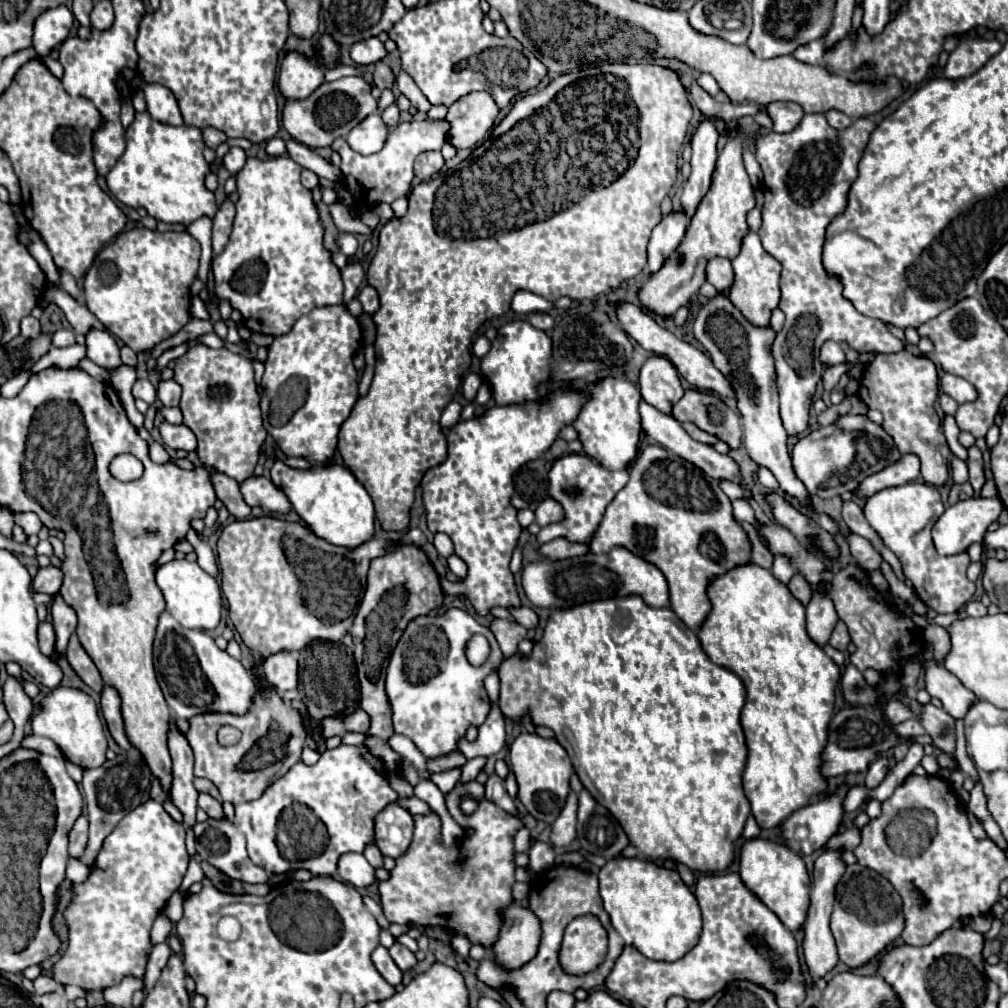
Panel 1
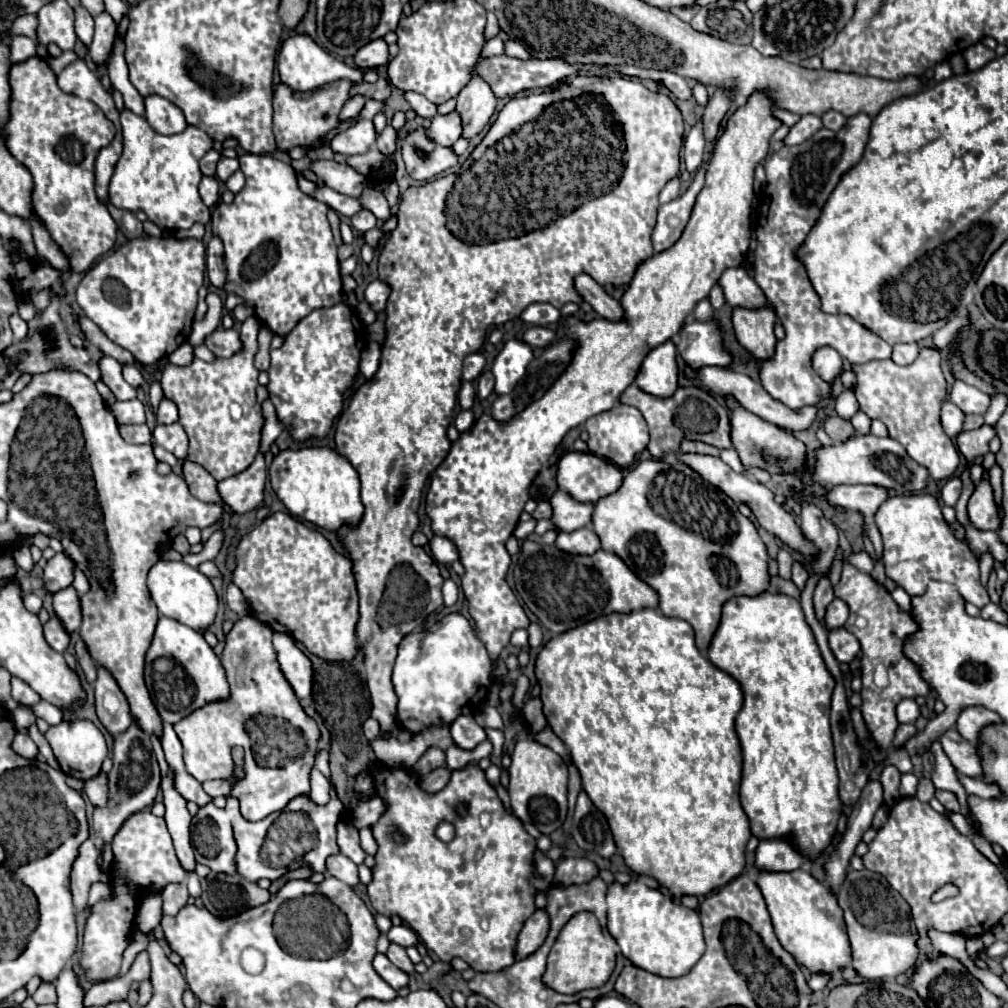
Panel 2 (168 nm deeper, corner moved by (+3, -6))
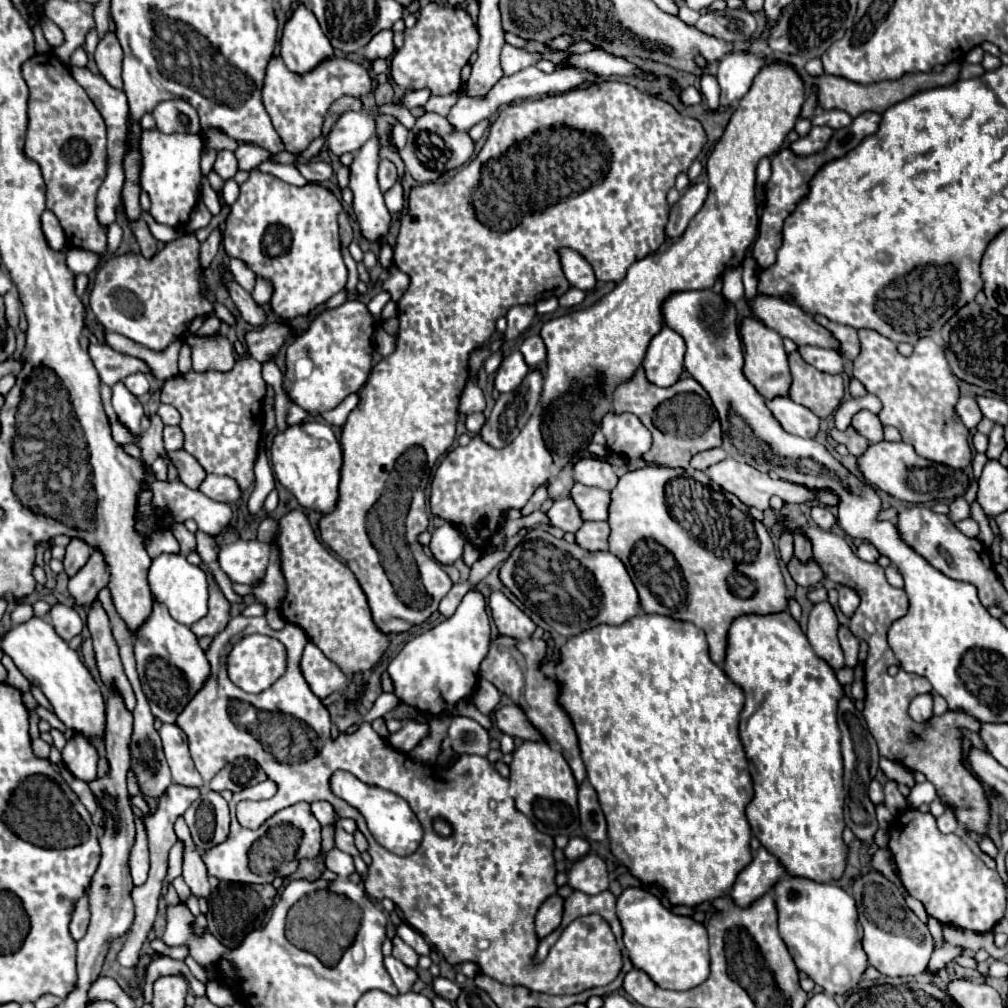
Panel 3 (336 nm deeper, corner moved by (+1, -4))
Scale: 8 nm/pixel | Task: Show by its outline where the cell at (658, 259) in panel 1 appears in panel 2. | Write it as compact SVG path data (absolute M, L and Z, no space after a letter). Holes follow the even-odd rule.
M704 165L698 169L694 181L690 183L690 187L686 189L684 195L680 195L672 203L660 205L658 223L656 223L654 235L652 235L654 253L660 253L660 251L672 247L680 239L680 235L682 235L682 231L690 219L696 195L700 193L702 187L704 187Z

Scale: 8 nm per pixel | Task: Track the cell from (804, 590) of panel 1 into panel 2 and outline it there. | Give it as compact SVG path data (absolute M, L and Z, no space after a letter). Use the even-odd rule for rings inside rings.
M796 561L792 567L792 581L796 583L796 587L804 589L804 583L808 577L810 577L810 569L802 561Z

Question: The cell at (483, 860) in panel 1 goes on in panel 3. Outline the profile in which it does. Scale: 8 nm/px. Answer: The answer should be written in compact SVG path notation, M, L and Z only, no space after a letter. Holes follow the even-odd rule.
M242 615L232 617L226 629L218 633L210 645L210 651L208 651L208 661L212 665L210 679L176 719L176 725L188 737L192 761L204 781L210 781L222 767L226 767L236 757L248 757L248 759L254 759L264 769L268 779L272 779L278 785L278 793L269 800L258 802L245 800L237 804L236 817L240 825L248 829L258 829L268 817L272 817L276 811L288 805L294 805L300 801L312 803L312 801L326 799L334 805L334 811L338 813L338 817L356 819L358 829L366 835L370 843L368 853L372 857L372 863L368 865L368 877L364 879L366 893L378 901L382 901L384 897L392 899L396 907L402 909L404 921L416 931L420 931L424 939L436 951L440 951L450 965L472 961L480 967L484 975L504 985L524 985L532 991L540 991L548 995L574 995L592 987L602 987L612 983L622 969L622 955L610 925L600 915L591 914L575 919L563 931L553 949L550 949L550 955L546 957L546 961L542 961L540 965L532 965L532 957L538 947L538 937L534 933L534 915L542 905L542 901L552 893L556 893L556 883L554 883L556 871L554 871L554 857L552 857L554 839L548 837L546 833L540 833L528 817L518 813L518 809L514 807L514 799L508 793L508 779L504 779L490 765L490 761L480 755L460 755L450 769L442 769L436 765L418 765L408 755L388 747L386 741L370 727L370 723L362 723L360 729L352 735L340 733L340 737L332 741L330 715L326 707L320 703L320 699L310 691L298 667L300 655L306 643L308 643L306 633L302 633L298 625L288 623L282 631L274 631L268 627L266 617L242 617ZM254 633L274 637L286 647L286 673L262 693L244 693L238 685L230 681L226 657L232 651L232 645L236 645L236 641ZM338 769L352 773L366 785L388 789L410 805L410 809L420 819L424 829L424 839L416 853L412 853L410 857L398 857L374 841L372 833L366 827L364 815L358 809L352 809L352 805L348 805L346 801L340 801L340 797L332 793L332 787L328 785L328 777L332 777L332 773ZM490 799L498 803L494 811L488 807ZM434 817L442 817L452 825L454 831L450 837L440 837L434 833L432 829Z

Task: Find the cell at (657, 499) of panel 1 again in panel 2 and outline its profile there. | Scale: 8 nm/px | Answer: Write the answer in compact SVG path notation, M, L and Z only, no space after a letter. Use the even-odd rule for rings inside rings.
M660 459L640 461L624 475L618 491L596 503L592 527L602 541L602 549L618 555L640 581L648 583L658 593L658 607L666 617L684 619L694 627L696 645L704 651L704 657L720 625L722 605L732 597L756 597L770 589L768 551L756 525L738 511L738 505L726 493L690 469L686 475L674 471L670 463Z

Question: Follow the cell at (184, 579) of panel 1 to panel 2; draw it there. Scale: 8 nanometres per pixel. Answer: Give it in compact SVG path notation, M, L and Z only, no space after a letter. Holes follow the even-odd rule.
M160 559L148 573L148 589L150 589L152 601L156 603L158 611L164 617L176 619L196 631L206 631L214 623L214 617L218 611L216 591L206 575L186 565L184 561L162 561Z

